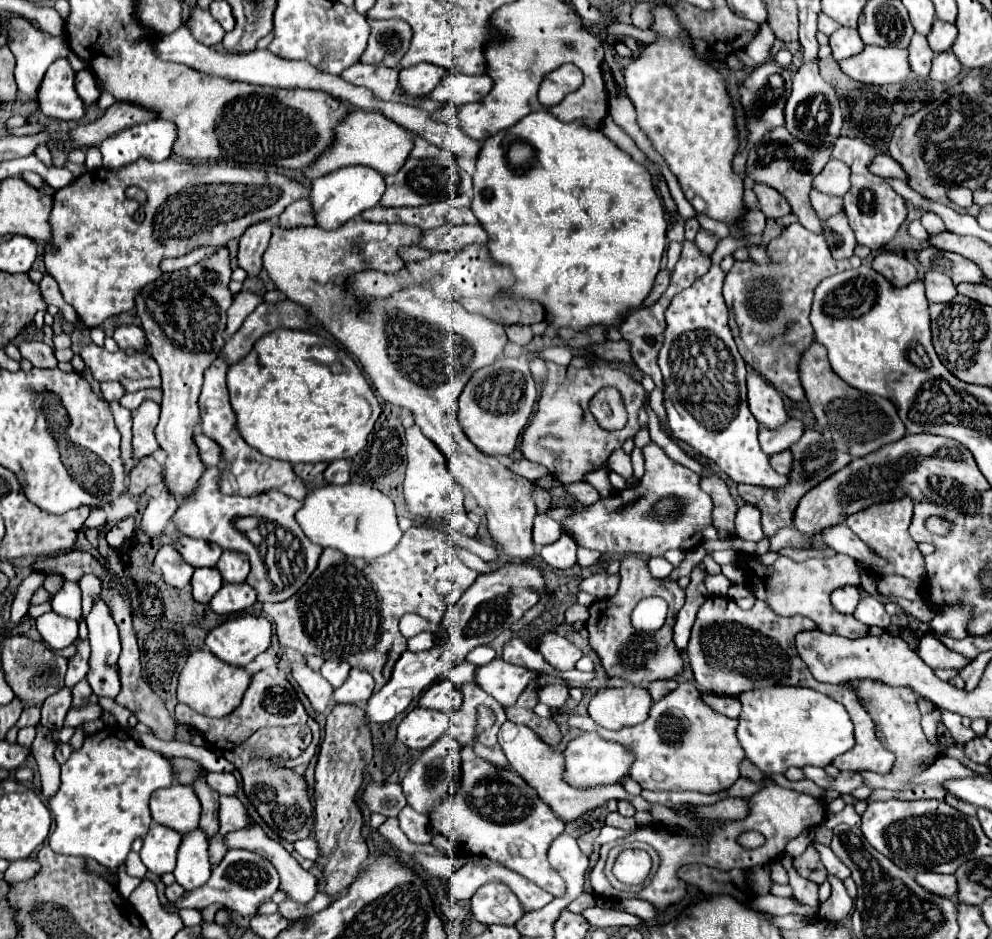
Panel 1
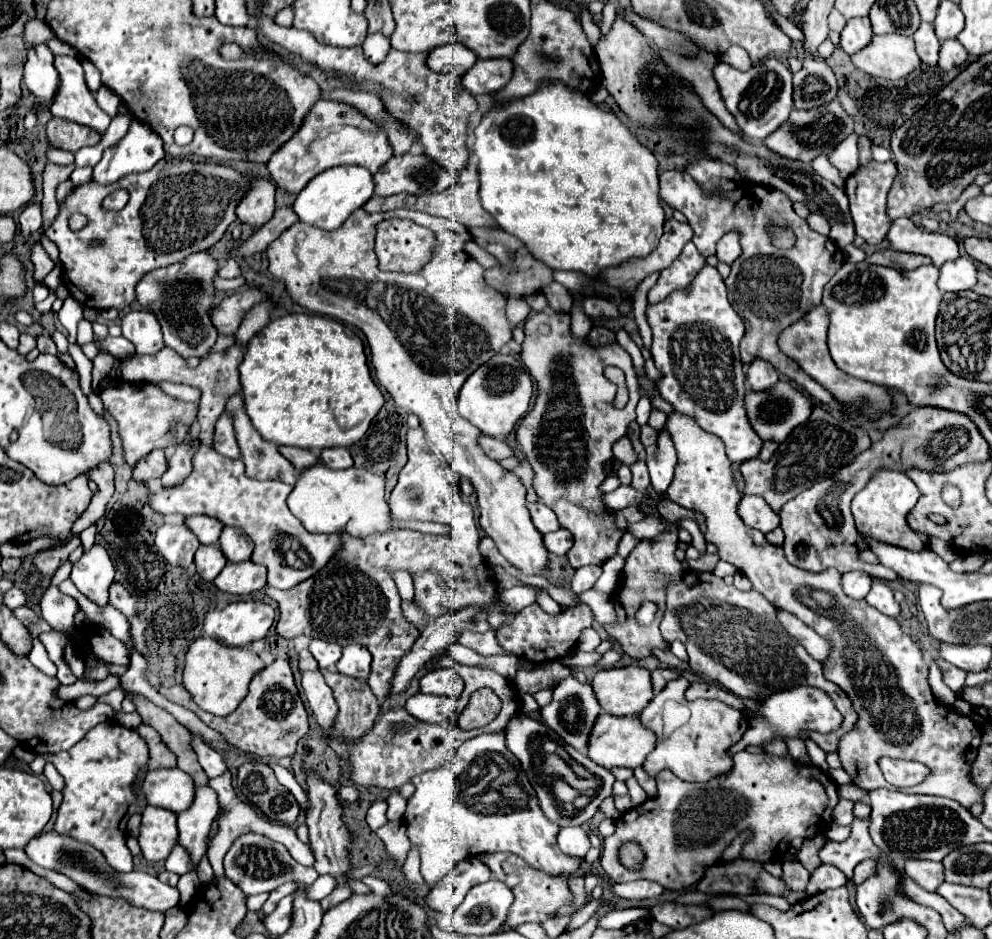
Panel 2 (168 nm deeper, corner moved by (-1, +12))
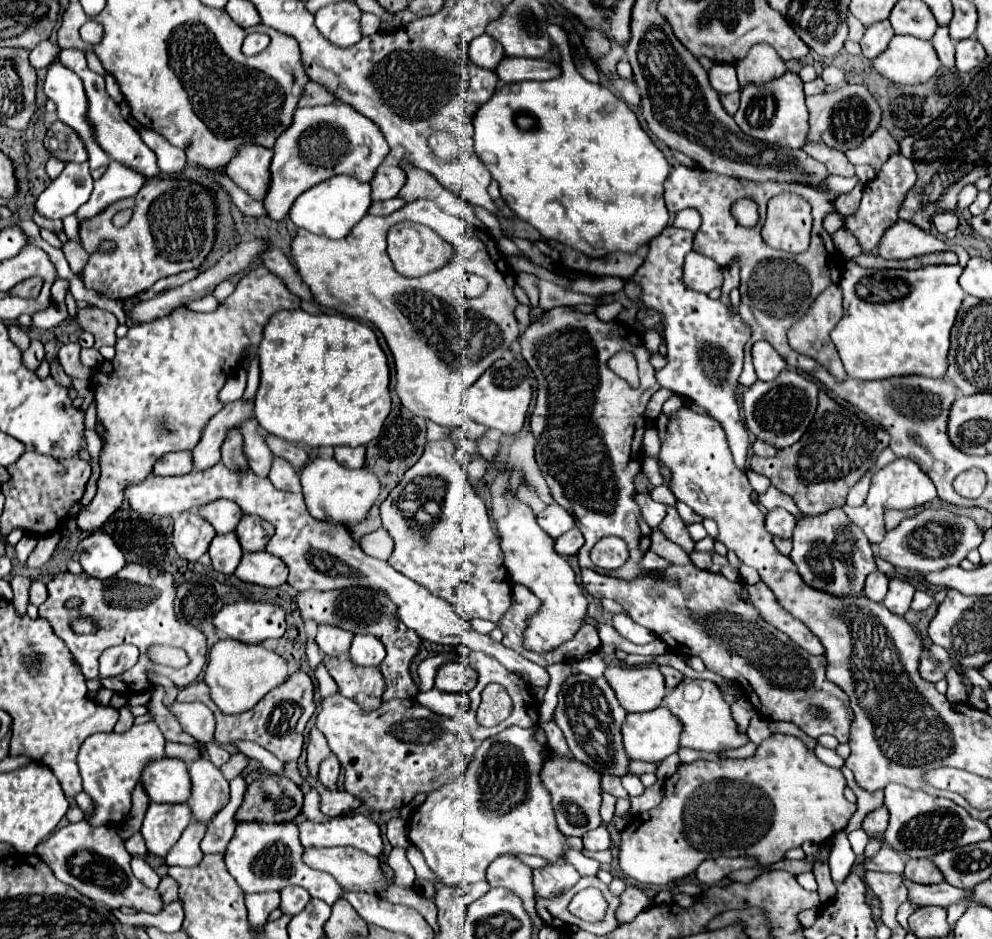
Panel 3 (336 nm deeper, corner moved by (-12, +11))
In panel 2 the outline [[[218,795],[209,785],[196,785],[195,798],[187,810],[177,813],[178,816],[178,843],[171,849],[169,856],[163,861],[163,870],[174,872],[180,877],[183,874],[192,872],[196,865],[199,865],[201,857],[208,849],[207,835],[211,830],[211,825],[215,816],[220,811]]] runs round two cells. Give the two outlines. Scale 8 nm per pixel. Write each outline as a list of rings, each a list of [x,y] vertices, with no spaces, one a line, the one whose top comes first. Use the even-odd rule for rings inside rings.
[[[196,785],[191,806],[177,813],[178,844],[188,850],[195,866],[199,865],[201,857],[206,854],[207,835],[220,810],[217,792],[209,785]]]
[[[177,843],[175,847],[171,849],[169,856],[163,861],[162,868],[163,870],[174,872],[174,874],[181,877],[183,874],[192,872],[195,865],[192,863],[192,858],[188,850]]]

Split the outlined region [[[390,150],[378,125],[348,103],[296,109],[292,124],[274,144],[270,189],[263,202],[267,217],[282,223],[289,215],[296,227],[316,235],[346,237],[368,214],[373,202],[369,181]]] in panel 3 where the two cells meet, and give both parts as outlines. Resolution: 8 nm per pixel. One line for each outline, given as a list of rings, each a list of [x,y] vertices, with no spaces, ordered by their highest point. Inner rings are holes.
[[[332,102],[296,109],[292,124],[274,144],[270,189],[263,202],[267,217],[282,223],[302,193],[330,177],[349,174],[369,182],[390,150],[378,125],[348,103]]]
[[[340,174],[302,193],[292,204],[289,217],[298,228],[307,229],[329,239],[342,239],[350,234],[362,217],[368,214],[373,202],[372,194],[373,188],[369,182],[359,181],[357,177],[349,174]]]

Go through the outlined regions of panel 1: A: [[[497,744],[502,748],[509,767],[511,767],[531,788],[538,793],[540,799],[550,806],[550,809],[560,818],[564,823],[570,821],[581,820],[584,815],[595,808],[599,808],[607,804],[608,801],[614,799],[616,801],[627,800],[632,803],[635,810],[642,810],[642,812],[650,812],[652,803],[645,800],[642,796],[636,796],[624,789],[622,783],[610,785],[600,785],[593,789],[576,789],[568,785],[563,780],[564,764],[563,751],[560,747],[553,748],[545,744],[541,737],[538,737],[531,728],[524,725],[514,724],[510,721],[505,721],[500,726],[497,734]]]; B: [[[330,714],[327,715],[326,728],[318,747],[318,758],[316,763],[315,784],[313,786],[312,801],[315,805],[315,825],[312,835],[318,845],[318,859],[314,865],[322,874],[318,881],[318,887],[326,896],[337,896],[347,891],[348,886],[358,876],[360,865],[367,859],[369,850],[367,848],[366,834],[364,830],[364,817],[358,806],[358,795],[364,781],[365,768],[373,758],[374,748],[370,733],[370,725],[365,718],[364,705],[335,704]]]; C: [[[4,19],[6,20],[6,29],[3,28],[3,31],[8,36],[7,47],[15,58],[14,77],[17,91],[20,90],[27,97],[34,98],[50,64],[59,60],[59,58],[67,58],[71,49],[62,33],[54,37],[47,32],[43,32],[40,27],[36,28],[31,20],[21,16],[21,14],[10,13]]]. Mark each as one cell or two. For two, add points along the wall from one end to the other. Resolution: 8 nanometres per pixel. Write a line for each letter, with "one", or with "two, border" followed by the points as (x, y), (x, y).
A: one
B: one
C: one

